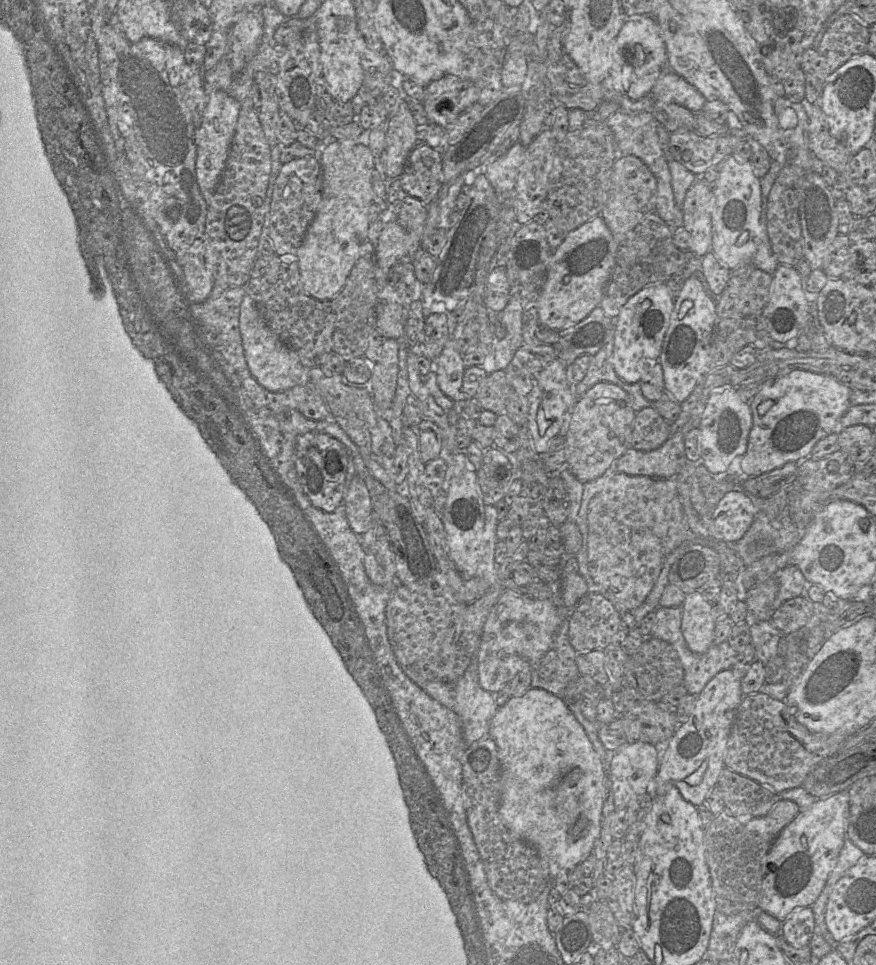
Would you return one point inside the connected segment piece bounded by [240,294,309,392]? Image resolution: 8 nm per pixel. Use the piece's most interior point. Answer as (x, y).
(275, 366)

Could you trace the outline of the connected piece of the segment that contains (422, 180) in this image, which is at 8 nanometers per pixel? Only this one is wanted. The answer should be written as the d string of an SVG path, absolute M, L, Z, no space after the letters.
M419 142L407 158L405 168L400 176L400 183L406 195L419 199L425 205L434 202L439 196L442 185L445 183L442 154L426 142Z

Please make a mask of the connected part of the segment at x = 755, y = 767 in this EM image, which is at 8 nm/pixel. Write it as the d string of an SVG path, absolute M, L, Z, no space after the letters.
M761 691L744 695L736 712L724 757L726 768L747 776L772 789L776 793L800 787L808 773L824 759L838 753L846 735L824 735L814 733L797 722L795 707L788 707L785 700L776 700Z

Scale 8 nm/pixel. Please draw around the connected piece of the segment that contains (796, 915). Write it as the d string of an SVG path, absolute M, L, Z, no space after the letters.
M811 907L795 910L783 921L781 931L787 943L795 948L808 946L814 933L815 918Z

